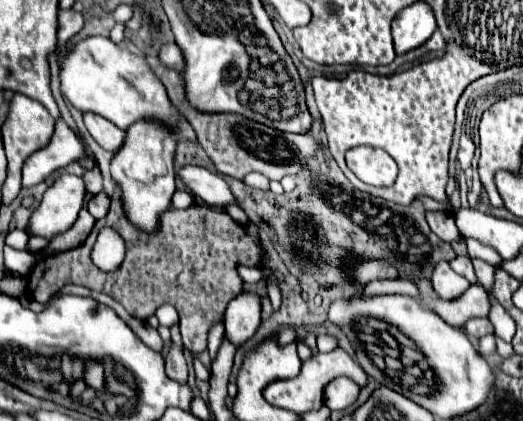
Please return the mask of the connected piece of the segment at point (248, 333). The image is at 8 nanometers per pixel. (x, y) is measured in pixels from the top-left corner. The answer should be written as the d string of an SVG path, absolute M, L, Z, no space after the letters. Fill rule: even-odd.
M241 292L227 304L225 310L225 336L241 346L247 342L261 324L261 298L255 292Z

